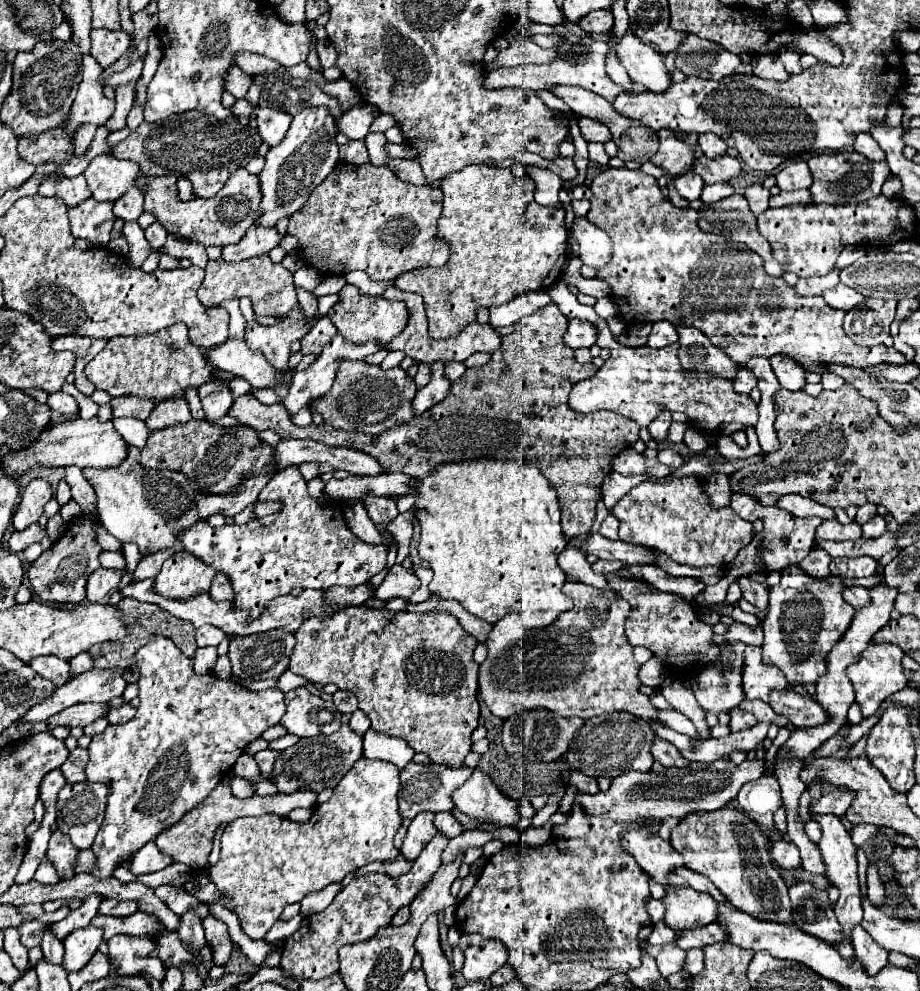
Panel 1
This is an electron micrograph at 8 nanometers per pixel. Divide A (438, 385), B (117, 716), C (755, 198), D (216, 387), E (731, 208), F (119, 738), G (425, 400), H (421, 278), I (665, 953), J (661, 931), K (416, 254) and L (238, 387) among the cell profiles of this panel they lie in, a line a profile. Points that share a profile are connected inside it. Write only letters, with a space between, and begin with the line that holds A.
A G
B
C
D
E
F
H
I
J
K
L

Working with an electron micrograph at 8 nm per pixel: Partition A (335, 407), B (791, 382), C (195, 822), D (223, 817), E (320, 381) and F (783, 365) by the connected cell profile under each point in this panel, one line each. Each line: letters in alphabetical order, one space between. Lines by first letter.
A
B F
C D
E

